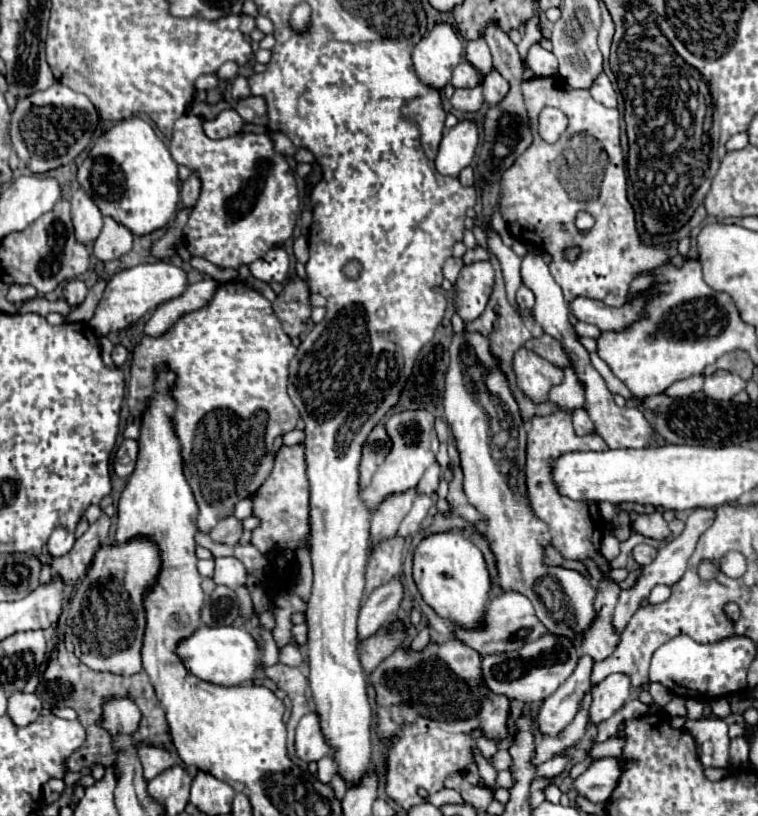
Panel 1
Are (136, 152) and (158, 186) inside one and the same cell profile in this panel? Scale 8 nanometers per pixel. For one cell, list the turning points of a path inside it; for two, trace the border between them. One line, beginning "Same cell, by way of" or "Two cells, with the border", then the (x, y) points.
Same cell, by way of (148, 169)

